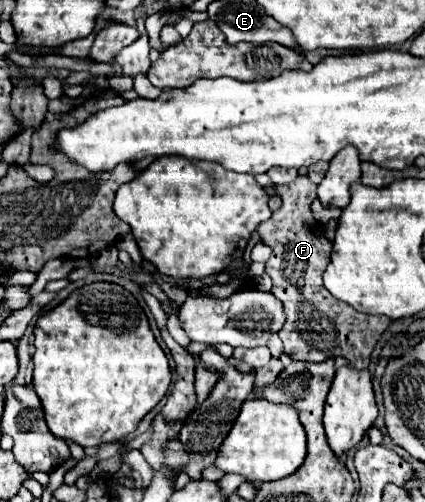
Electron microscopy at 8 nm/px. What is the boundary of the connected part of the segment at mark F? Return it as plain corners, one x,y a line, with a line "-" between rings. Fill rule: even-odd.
297,176
291,184
267,186
265,192
269,196
279,194
281,198
281,208
275,210
273,216
257,228
257,232
261,242
269,244
273,250
269,262
265,264
265,272
273,280
271,292
285,306
287,320
279,330
285,352
293,360
309,362
323,362
333,356
343,356
355,368
367,368
369,356
391,320
385,316
361,314
351,306
335,300
329,290
325,290
321,276
329,264
331,242
323,236
319,222
311,214
311,204
317,198
317,184
313,184
309,176
-
305,302
313,308
299,308

